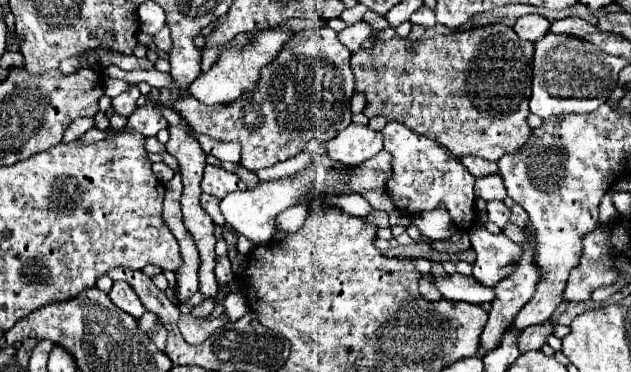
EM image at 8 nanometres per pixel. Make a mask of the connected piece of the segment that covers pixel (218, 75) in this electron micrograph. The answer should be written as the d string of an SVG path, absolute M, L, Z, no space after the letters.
M276 29L276 31L266 31L266 33L258 33L254 35L246 47L242 49L226 49L220 59L212 65L212 69L204 75L200 75L196 81L190 83L188 87L188 93L194 95L196 99L200 99L202 103L206 105L218 105L218 103L230 103L234 99L238 99L242 93L246 91L252 91L256 81L258 81L258 73L260 69L270 63L278 51L282 49L282 45L292 37L292 31L282 31L282 29Z

